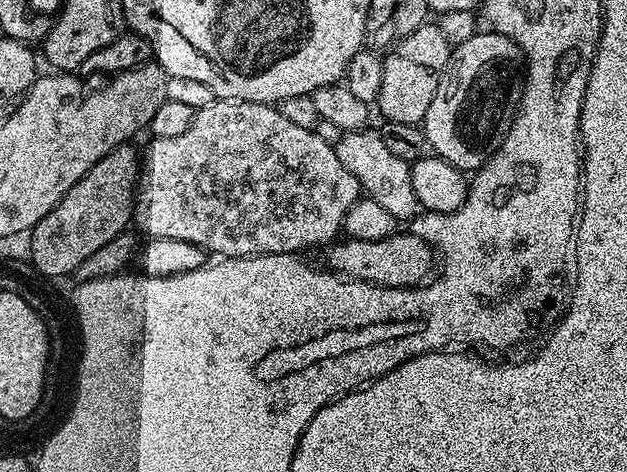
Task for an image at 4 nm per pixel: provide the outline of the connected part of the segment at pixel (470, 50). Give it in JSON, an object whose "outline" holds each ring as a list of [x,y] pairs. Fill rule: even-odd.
{"outline":[[[493,29],[479,30],[478,34],[468,37],[468,41],[464,41],[458,47],[453,48],[450,63],[443,71],[441,79],[438,80],[438,88],[432,97],[432,105],[428,105],[428,113],[426,118],[422,120],[420,126],[426,133],[426,142],[429,150],[435,155],[439,155],[444,161],[448,161],[452,165],[456,165],[461,171],[473,173],[482,167],[487,159],[491,158],[493,152],[501,148],[504,137],[508,133],[508,129],[514,120],[514,113],[518,109],[518,102],[522,100],[522,84],[524,82],[524,60],[522,57],[522,50],[514,44],[508,37],[498,34]]]}

